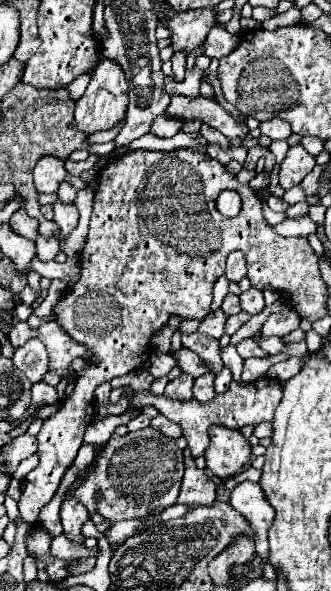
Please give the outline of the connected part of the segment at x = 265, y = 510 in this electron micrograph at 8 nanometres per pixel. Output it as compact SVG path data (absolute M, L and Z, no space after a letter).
M243 482L229 494L229 504L241 512L257 534L255 550L263 562L269 562L269 544L267 544L267 530L275 518L275 510L267 502L261 486L257 482Z

